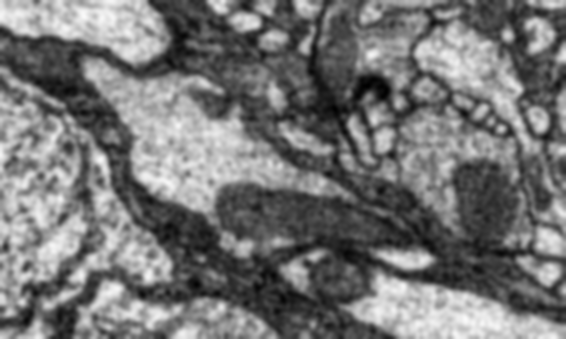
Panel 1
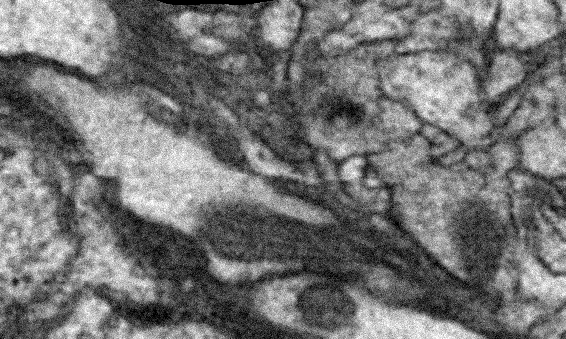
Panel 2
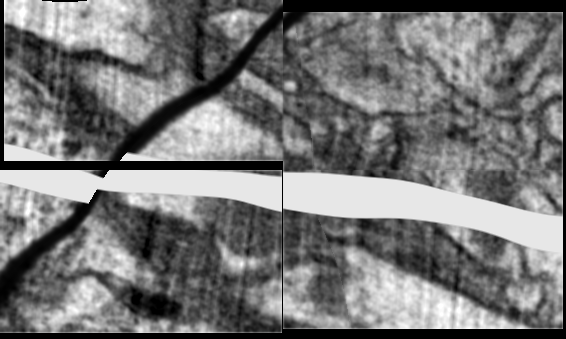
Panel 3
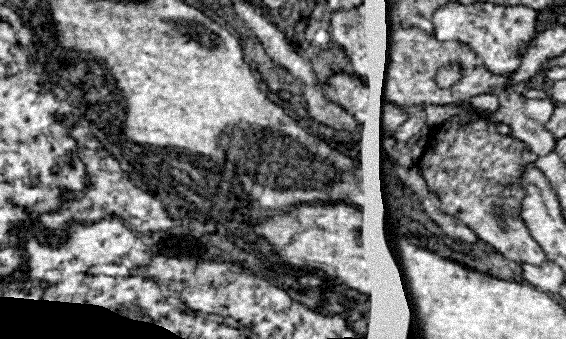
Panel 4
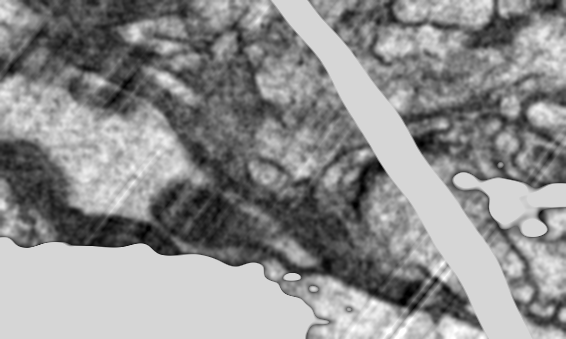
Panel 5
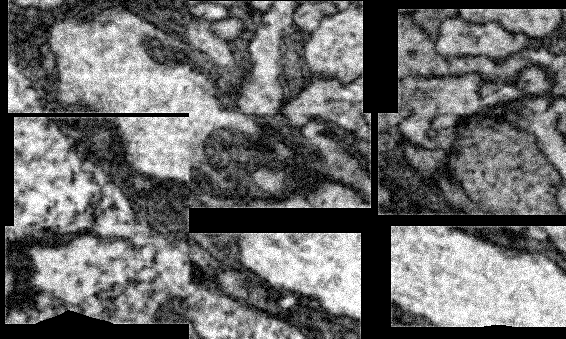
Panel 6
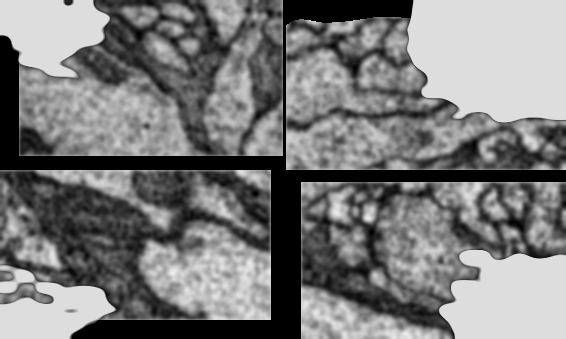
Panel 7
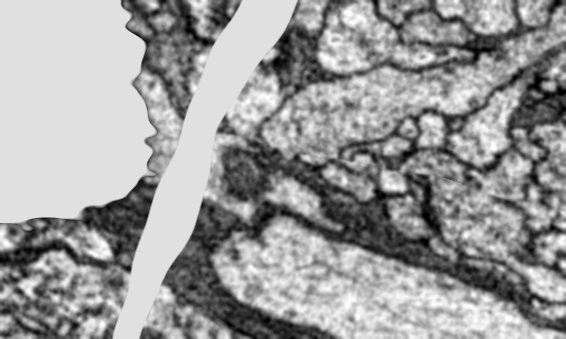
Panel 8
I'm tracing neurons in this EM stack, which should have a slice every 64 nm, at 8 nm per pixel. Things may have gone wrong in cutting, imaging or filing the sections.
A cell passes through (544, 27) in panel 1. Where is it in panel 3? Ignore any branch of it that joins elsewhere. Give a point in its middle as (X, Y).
(515, 46)

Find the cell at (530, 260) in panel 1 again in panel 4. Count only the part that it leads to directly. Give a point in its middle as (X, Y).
(548, 279)

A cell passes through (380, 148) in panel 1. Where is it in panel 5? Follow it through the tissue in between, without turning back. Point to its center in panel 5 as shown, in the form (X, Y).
(330, 180)

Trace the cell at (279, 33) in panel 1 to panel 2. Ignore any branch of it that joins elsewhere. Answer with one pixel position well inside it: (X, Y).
(235, 62)

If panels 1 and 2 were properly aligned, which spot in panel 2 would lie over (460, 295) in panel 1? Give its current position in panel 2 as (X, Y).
(447, 328)

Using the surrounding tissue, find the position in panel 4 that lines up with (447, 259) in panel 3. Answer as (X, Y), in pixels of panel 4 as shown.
(458, 239)

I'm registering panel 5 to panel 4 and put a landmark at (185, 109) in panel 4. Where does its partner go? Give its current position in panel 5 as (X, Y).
(124, 181)

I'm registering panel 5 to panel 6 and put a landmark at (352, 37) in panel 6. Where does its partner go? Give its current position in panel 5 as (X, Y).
(299, 64)

